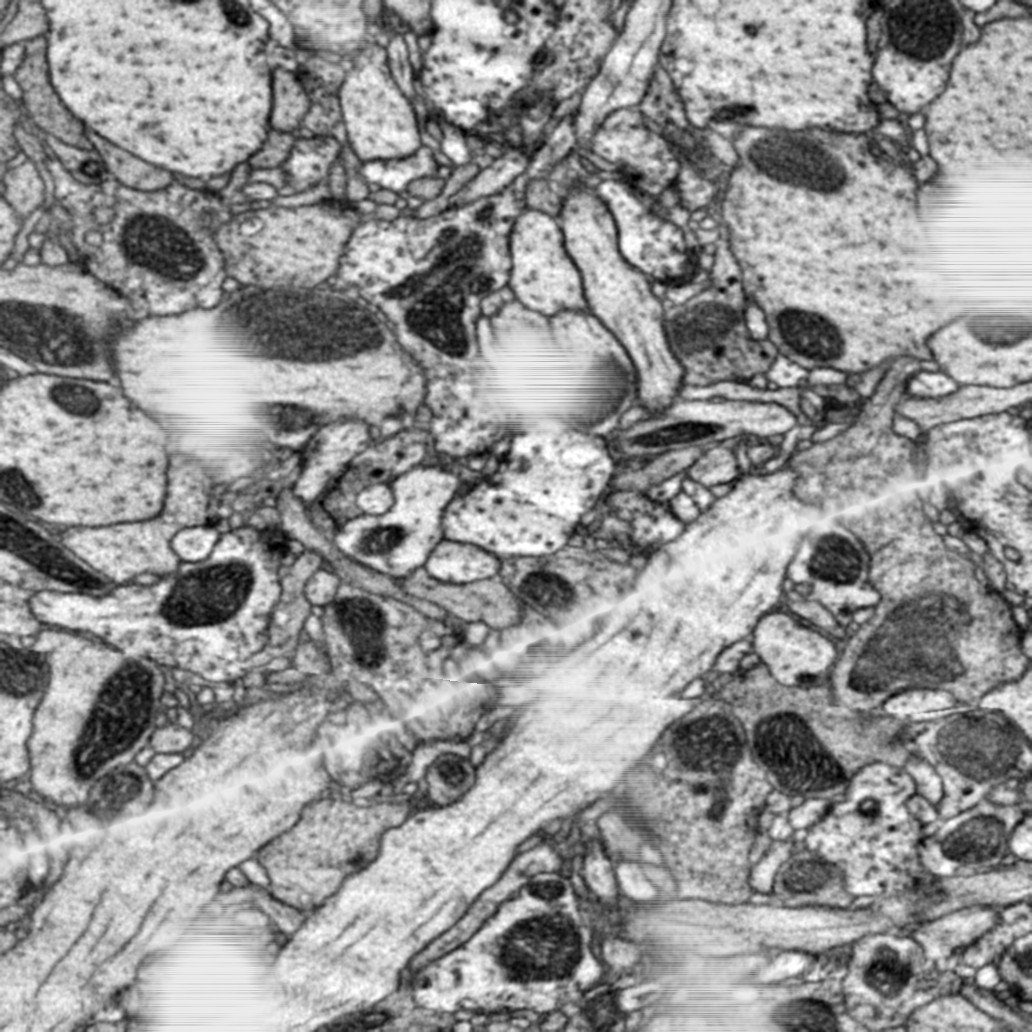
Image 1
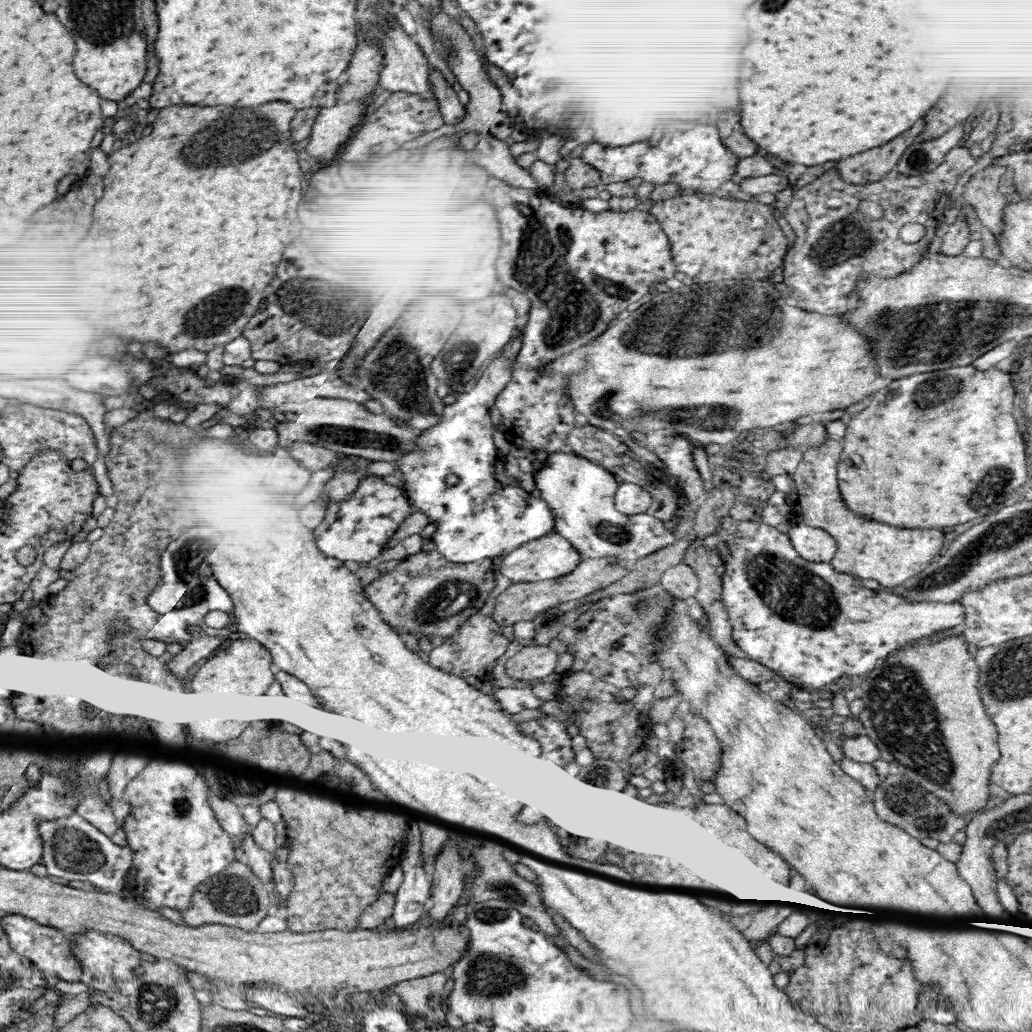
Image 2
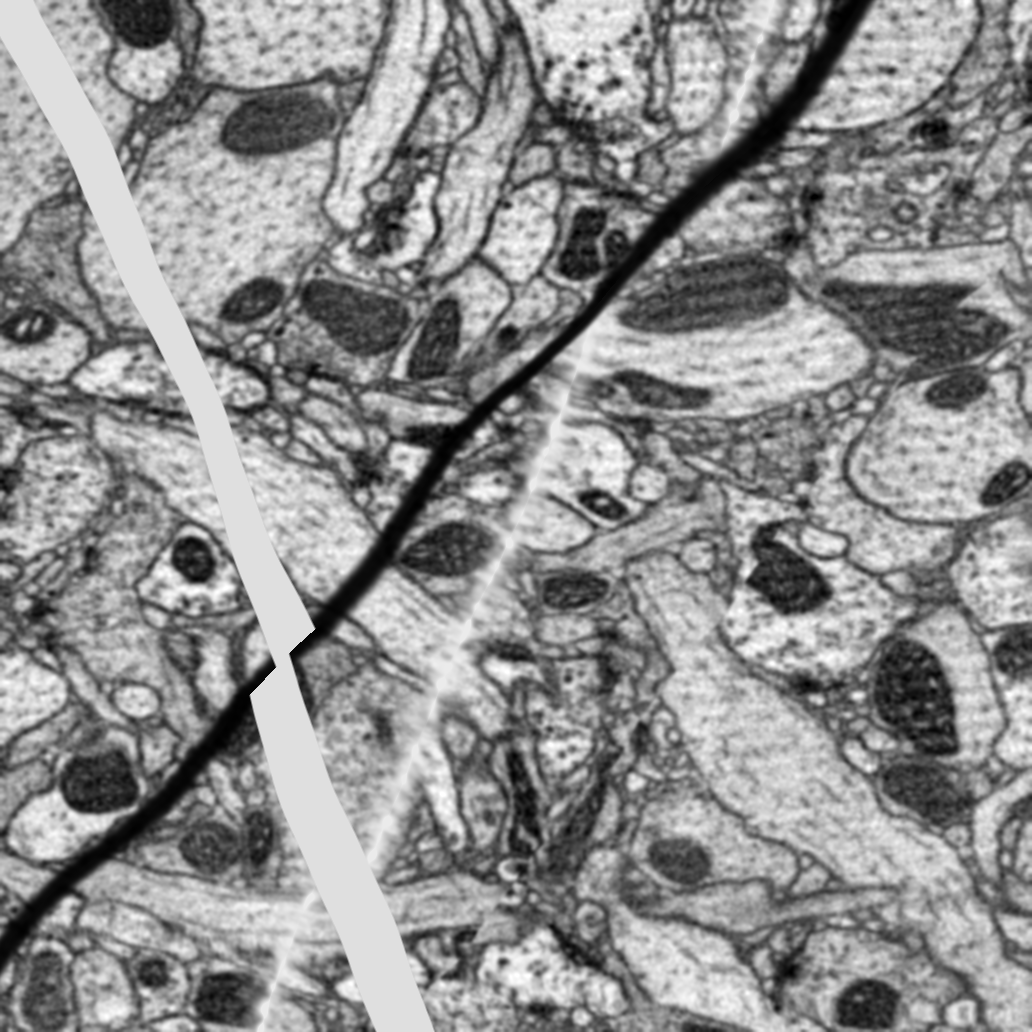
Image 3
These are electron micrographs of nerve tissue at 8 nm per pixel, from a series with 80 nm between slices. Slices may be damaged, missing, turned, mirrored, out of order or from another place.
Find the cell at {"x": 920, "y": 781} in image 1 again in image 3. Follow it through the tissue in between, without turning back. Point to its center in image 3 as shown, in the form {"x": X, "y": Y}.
{"x": 157, "y": 744}

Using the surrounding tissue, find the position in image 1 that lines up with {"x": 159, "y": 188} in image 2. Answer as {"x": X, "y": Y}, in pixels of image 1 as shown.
{"x": 859, "y": 205}

